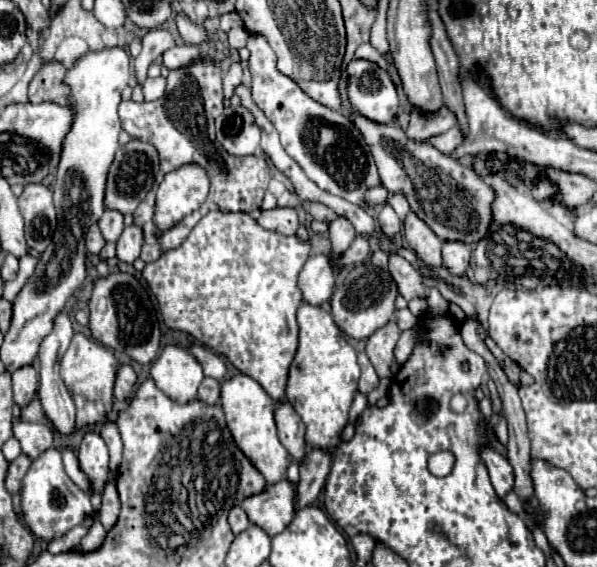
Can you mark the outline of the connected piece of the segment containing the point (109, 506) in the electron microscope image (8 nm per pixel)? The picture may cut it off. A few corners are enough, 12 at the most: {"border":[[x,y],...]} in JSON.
{"border":[[115,482],[101,496],[99,510],[85,516],[85,528],[101,522],[109,532],[119,518]]}

